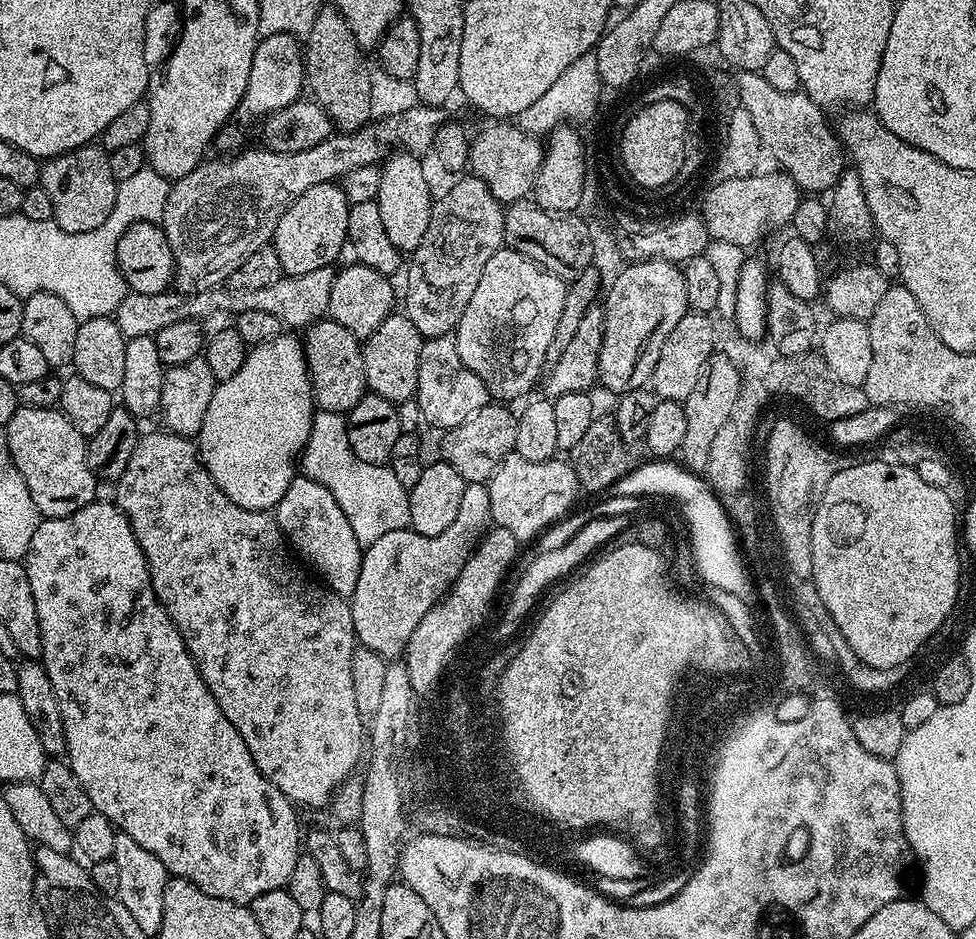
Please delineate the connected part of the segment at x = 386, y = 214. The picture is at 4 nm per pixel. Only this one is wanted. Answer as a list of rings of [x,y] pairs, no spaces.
[[[396,150],[383,161],[380,168],[380,181],[376,205],[378,214],[382,214],[382,226],[386,226],[386,234],[390,242],[401,254],[410,254],[422,242],[422,234],[426,234],[426,226],[430,226],[430,214],[434,203],[432,188],[428,185],[428,176],[420,165],[419,155]]]

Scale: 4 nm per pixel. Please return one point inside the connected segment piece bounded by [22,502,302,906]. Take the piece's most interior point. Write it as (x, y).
(156, 756)

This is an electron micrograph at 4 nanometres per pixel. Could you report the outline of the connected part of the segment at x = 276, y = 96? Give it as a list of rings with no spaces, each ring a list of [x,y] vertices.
[[[288,32],[261,35],[254,50],[254,62],[250,62],[250,82],[246,82],[246,94],[236,107],[235,119],[248,124],[255,116],[260,118],[278,111],[282,106],[290,106],[295,100],[301,99],[305,88],[306,77],[301,41]]]

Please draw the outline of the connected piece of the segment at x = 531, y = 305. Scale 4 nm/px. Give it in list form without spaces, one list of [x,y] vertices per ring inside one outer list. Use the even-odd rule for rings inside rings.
[[[499,248],[494,258],[486,262],[482,279],[478,281],[454,335],[458,358],[482,378],[497,401],[512,402],[508,400],[527,397],[535,384],[537,387],[546,368],[546,349],[554,339],[567,293],[568,284],[561,276],[548,272],[513,248]]]

